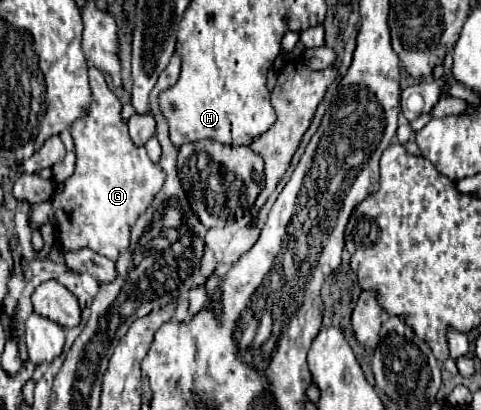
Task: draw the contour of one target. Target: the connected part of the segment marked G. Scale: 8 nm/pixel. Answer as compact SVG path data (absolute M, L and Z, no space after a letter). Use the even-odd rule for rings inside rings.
M93 65L89 67L89 85L91 85L93 101L87 107L87 113L71 125L75 153L77 153L75 173L63 183L63 191L59 189L53 195L51 203L55 209L55 229L57 229L57 237L59 237L63 251L69 251L69 249L77 251L77 249L89 247L89 249L115 261L117 255L129 247L131 225L137 221L137 217L141 213L145 213L145 209L151 205L155 195L161 191L165 173L161 171L159 165L153 165L149 161L145 147L133 145L133 141L127 133L127 125L121 121L121 103L115 97L115 93L107 87L101 71L95 69Z

